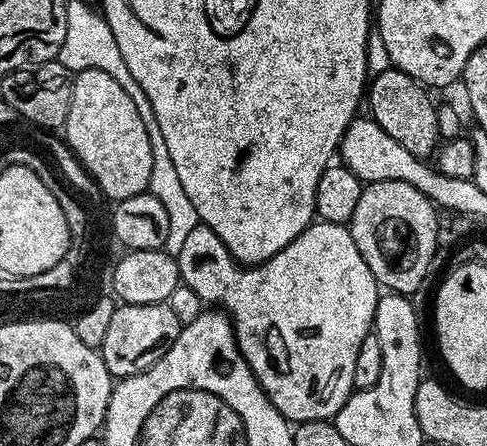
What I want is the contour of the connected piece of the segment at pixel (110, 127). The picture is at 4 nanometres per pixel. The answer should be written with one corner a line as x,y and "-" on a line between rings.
90,67
76,72
63,134
107,198
120,201
148,192
153,164
151,141
135,101
127,97
127,89
111,73

